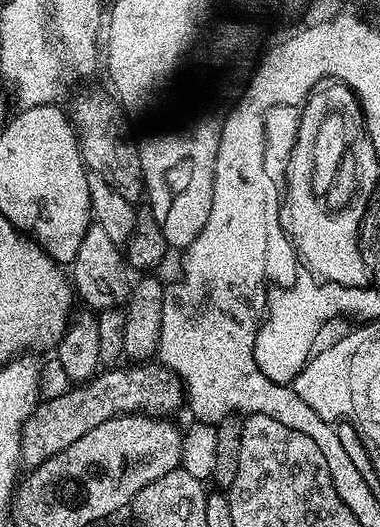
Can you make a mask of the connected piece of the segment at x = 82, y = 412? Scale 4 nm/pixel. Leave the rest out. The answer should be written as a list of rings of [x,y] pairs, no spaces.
[[[132,364],[127,367],[129,370],[108,368],[97,373],[96,377],[89,378],[83,384],[73,385],[62,396],[43,399],[32,411],[20,433],[21,463],[28,468],[42,464],[46,460],[50,460],[50,456],[62,452],[62,448],[70,448],[70,444],[74,444],[74,440],[78,440],[78,436],[86,436],[86,432],[90,432],[90,428],[98,428],[98,424],[102,424],[111,418],[117,418],[120,414],[150,414],[153,418],[172,416],[172,413],[179,406],[183,407],[185,405],[186,391],[184,383],[180,381],[180,377],[169,366],[163,364],[152,365]]]

